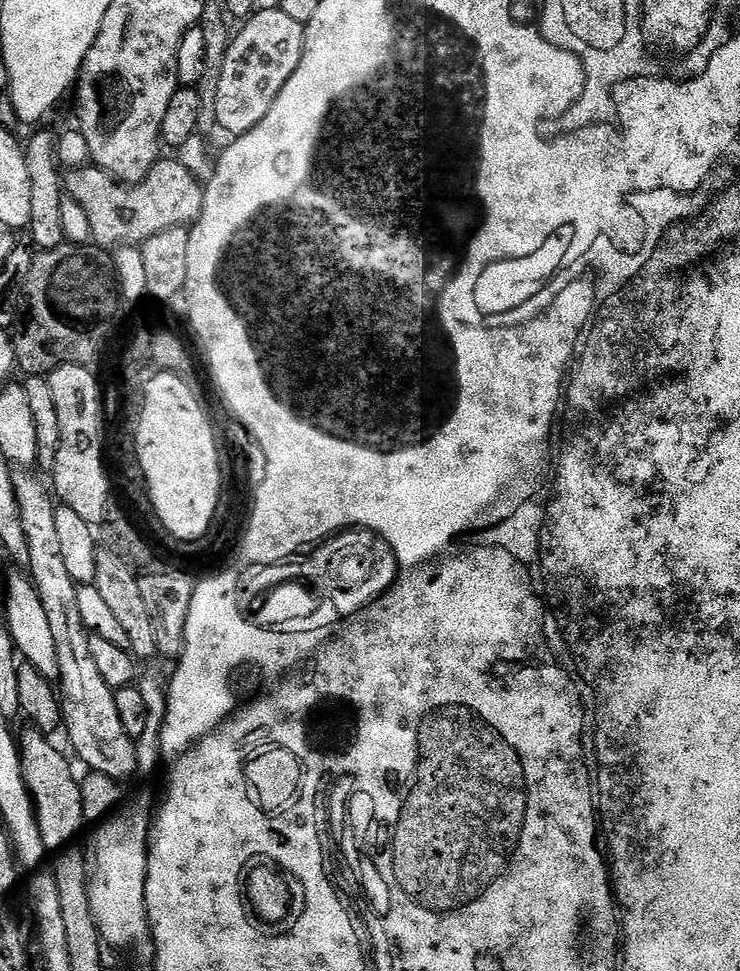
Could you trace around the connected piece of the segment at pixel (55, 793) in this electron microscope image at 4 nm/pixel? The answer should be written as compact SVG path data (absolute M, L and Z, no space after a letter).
M33 728L19 737L20 757L25 784L30 791L36 809L36 820L48 852L58 852L69 846L79 834L84 819L83 787L75 778L65 756L47 741L43 733Z

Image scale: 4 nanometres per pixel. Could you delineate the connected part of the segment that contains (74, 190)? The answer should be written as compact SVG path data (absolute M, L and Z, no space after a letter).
M176 158L157 159L148 176L137 184L125 184L95 166L73 168L63 177L62 187L90 218L92 240L105 250L139 246L162 230L191 225L200 216L204 188L196 176Z

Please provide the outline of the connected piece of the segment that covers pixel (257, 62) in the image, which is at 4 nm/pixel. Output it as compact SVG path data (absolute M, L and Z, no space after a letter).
M279 6L257 7L234 32L226 50L222 76L215 99L219 131L232 132L233 137L246 134L266 118L270 106L278 98L282 86L290 82L294 70L298 70L304 53L305 25L294 22L282 14Z

